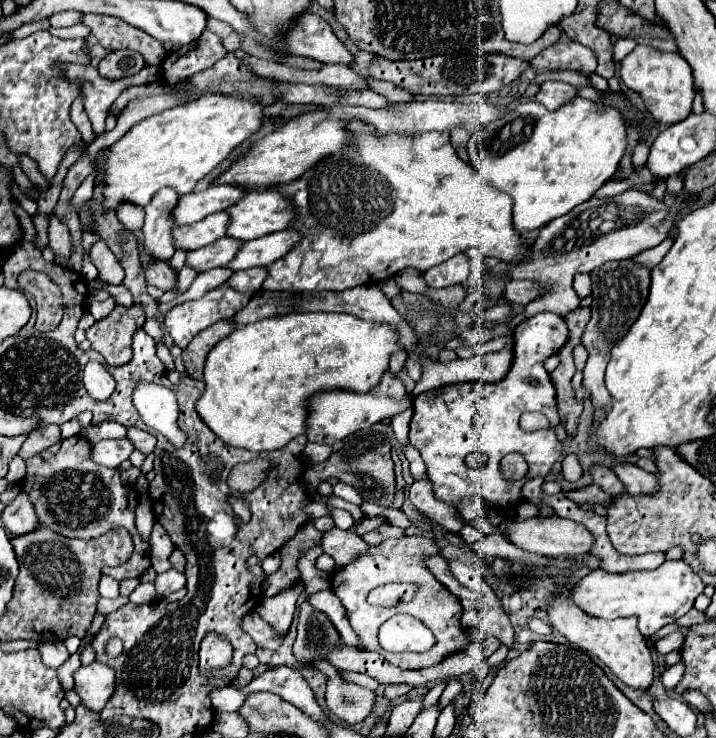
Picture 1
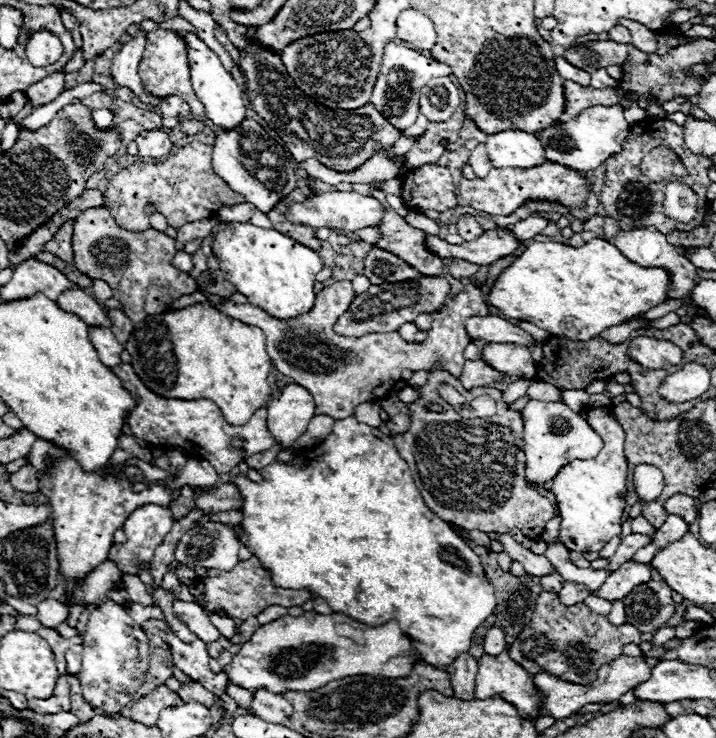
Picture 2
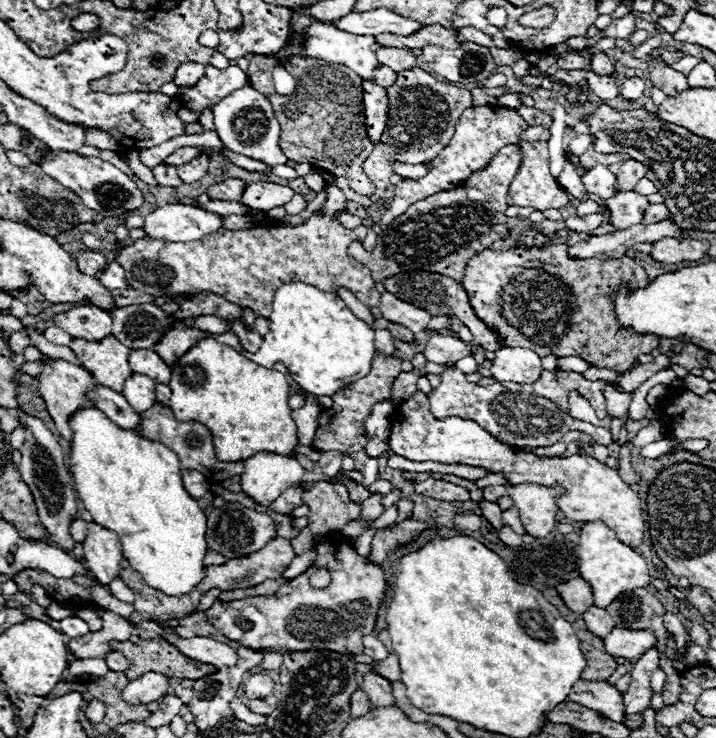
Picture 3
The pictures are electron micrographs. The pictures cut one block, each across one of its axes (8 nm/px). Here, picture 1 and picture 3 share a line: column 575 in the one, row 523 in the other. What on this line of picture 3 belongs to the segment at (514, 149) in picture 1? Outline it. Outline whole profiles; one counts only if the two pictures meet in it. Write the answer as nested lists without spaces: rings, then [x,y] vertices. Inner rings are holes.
[[[88,408],[80,410],[70,420],[72,428],[72,452],[68,458],[70,472],[74,478],[76,492],[84,502],[86,510],[92,514],[96,524],[110,528],[118,534],[122,556],[130,562],[136,572],[144,576],[144,582],[168,596],[182,596],[196,588],[204,572],[204,556],[208,552],[206,544],[206,514],[198,502],[182,486],[180,460],[178,456],[160,442],[144,440],[132,430],[118,428],[102,410]]]

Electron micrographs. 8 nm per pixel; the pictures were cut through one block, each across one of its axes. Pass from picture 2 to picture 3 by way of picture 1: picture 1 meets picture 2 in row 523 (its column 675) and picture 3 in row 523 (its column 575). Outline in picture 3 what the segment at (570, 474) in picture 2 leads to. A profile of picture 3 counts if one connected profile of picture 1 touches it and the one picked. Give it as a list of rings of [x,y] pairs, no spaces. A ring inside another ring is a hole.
[[[586,522],[582,526],[578,564],[580,564],[578,568],[580,576],[592,586],[594,606],[598,608],[606,608],[608,604],[612,604],[612,600],[616,600],[620,592],[626,592],[632,588],[646,588],[652,582],[646,560],[640,554],[636,554],[630,546],[622,544],[616,538],[616,532],[602,522]]]

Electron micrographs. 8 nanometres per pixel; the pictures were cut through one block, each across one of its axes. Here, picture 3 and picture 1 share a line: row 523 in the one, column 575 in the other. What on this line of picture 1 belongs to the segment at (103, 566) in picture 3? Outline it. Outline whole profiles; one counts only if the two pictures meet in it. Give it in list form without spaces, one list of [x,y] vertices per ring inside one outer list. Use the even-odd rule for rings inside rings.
[[[544,82],[538,90],[538,94],[534,96],[534,100],[550,110],[558,108],[562,102],[566,102],[568,98],[576,96],[576,88],[564,82]]]

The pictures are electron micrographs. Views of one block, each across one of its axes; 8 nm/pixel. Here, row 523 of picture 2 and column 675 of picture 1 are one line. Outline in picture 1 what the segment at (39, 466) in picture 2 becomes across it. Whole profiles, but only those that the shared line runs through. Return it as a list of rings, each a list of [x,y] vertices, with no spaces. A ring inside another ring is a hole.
[[[636,46],[620,64],[620,78],[622,82],[638,92],[644,100],[644,106],[648,114],[654,118],[656,124],[660,126],[672,126],[688,118],[692,112],[692,102],[694,102],[694,78],[692,78],[692,68],[688,62],[676,52],[658,52],[650,46]]]

